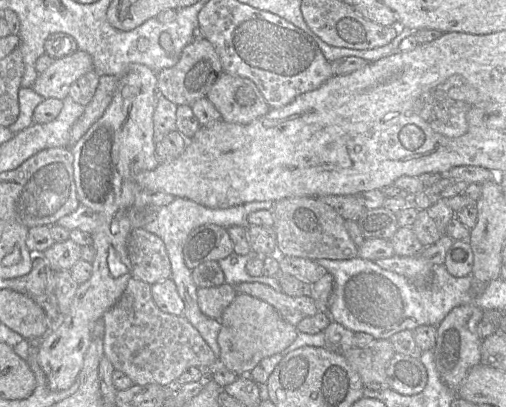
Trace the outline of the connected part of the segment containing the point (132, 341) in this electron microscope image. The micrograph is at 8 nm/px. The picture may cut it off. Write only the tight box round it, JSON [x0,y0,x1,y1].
[103,277,217,385]

